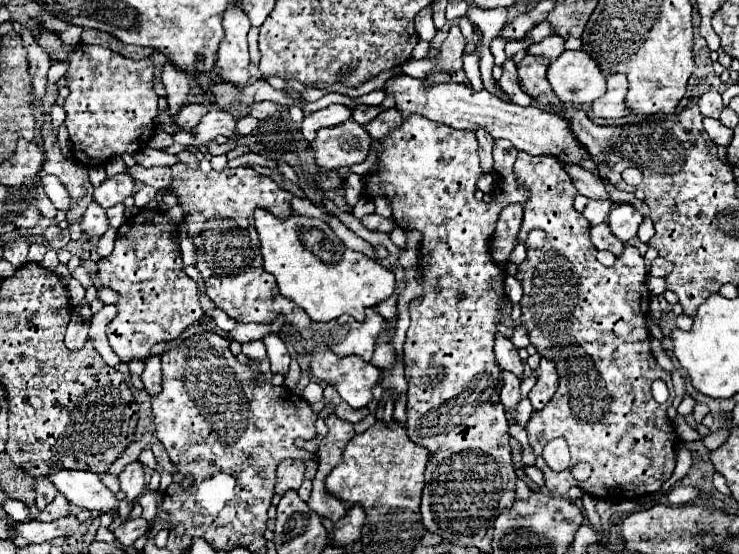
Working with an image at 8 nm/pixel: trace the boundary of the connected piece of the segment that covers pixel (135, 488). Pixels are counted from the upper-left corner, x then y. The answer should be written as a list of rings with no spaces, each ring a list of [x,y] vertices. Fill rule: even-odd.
[[[139,461],[125,465],[125,469],[119,473],[119,483],[121,483],[121,491],[127,495],[127,501],[135,501],[137,495],[145,491],[143,465]]]

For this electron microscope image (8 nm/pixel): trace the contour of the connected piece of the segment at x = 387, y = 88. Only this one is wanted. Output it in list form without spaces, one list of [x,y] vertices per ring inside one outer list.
[[[397,75],[389,81],[383,83],[381,87],[385,91],[385,95],[393,95],[395,97],[395,107],[405,115],[409,117],[411,113],[413,115],[423,115],[427,119],[433,119],[433,121],[439,121],[439,123],[445,123],[453,129],[471,129],[475,131],[477,127],[483,127],[485,131],[491,133],[493,139],[509,139],[517,151],[525,151],[529,155],[551,155],[555,159],[559,159],[563,165],[579,165],[583,169],[593,169],[595,163],[591,161],[591,157],[583,151],[583,147],[575,141],[573,133],[569,131],[569,123],[561,117],[561,115],[555,115],[555,113],[547,113],[539,107],[519,107],[519,105],[513,105],[513,103],[505,103],[501,101],[499,97],[491,95],[489,91],[479,91],[479,93],[473,93],[469,85],[461,85],[461,83],[427,83],[427,79],[415,79],[415,77],[409,77],[409,75]]]

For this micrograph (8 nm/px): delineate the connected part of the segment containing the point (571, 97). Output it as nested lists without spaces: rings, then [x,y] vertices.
[[[565,51],[549,65],[547,79],[565,105],[593,103],[605,95],[605,75],[585,51]]]

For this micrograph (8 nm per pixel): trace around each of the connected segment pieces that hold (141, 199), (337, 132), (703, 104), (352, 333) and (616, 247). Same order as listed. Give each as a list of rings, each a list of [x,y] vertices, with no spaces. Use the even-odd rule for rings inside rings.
[[[139,185],[139,189],[137,189],[137,193],[133,195],[133,199],[135,199],[135,205],[141,209],[141,207],[145,207],[149,201],[153,201],[155,195],[157,195],[157,189],[155,189],[155,187]]]
[[[347,119],[335,127],[321,129],[311,147],[319,167],[337,169],[365,161],[371,143],[373,139],[369,133],[353,119]]]
[[[709,91],[709,93],[705,93],[705,95],[697,101],[697,105],[699,105],[703,117],[719,119],[719,113],[721,113],[721,109],[723,109],[721,93],[717,93],[717,91]]]
[[[371,309],[371,317],[365,321],[365,323],[359,323],[355,319],[351,319],[349,315],[341,315],[331,329],[325,331],[325,337],[327,339],[327,347],[337,355],[337,357],[347,357],[347,355],[359,355],[363,357],[365,361],[371,361],[371,355],[373,355],[373,347],[375,347],[375,337],[379,335],[379,331],[383,331],[385,327],[385,319],[375,311]]]
[[[601,223],[601,225],[597,225],[597,227],[591,227],[591,241],[593,241],[593,245],[595,245],[599,251],[603,251],[603,249],[605,249],[605,251],[611,251],[615,257],[621,257],[623,249],[625,249],[625,245],[611,235],[607,223]]]

